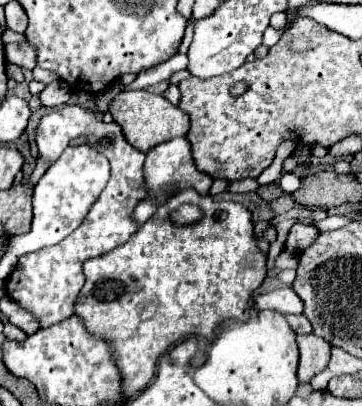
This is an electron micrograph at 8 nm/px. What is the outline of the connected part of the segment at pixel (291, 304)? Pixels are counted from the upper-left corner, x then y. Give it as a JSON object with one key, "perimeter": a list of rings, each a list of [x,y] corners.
{"perimeter":[[[282,287],[274,289],[266,295],[256,297],[256,307],[258,309],[272,309],[278,313],[302,313],[302,299],[296,295],[292,287]]]}

